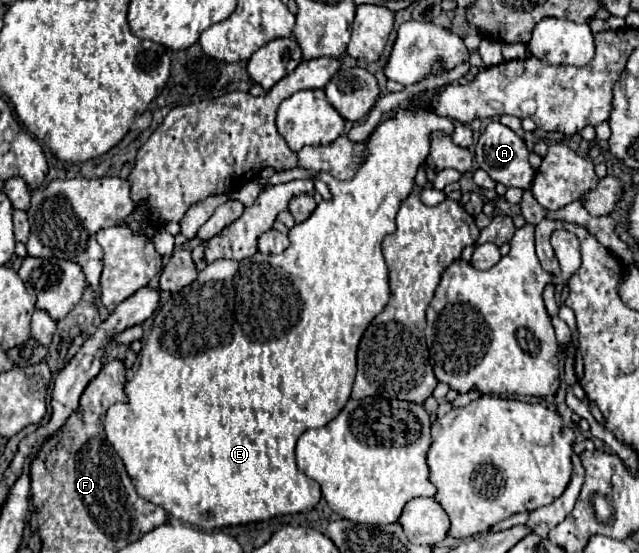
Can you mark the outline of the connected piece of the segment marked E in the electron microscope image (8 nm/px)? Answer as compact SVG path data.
M413 96L411 102L407 106L399 106L395 110L393 118L383 120L373 134L367 140L367 148L363 152L363 160L357 166L357 172L351 180L343 182L333 178L331 174L323 174L323 172L315 172L314 170L305 170L301 168L293 168L291 170L283 170L276 172L270 178L255 177L254 181L263 186L274 186L286 183L295 179L312 179L322 180L325 182L331 192L331 200L321 200L321 204L317 204L315 212L295 224L289 230L289 240L291 246L283 252L283 254L261 254L257 252L251 258L245 260L217 260L213 264L209 264L203 272L199 272L199 278L189 284L187 288L183 288L181 292L169 296L169 300L165 300L159 310L155 312L155 322L153 328L149 332L149 338L141 350L141 364L137 374L125 384L125 394L129 398L129 402L116 403L112 405L105 416L105 432L107 432L107 440L111 442L111 446L117 450L117 454L121 456L127 474L131 476L137 494L157 506L161 506L167 514L189 522L193 526L203 528L205 532L211 532L213 528L223 528L223 526L237 526L237 524L251 524L251 522L261 522L261 520L269 520L275 516L283 516L283 514L295 514L295 512L309 512L315 508L315 504L321 500L321 488L315 480L311 480L305 472L301 472L295 464L295 442L297 438L311 428L321 428L325 424L329 424L347 404L347 400L351 398L351 388L355 382L355 352L359 346L359 340L363 336L363 332L367 330L367 324L371 324L371 320L383 312L383 308L387 306L389 300L389 284L387 284L387 266L381 254L381 240L387 234L395 232L395 216L397 210L401 208L403 200L407 200L407 196L411 196L411 192L415 190L415 174L419 170L419 166L427 160L429 150L431 150L431 134L433 132L445 132L451 134L453 132L453 120L439 116L433 108L429 98L419 98Z

